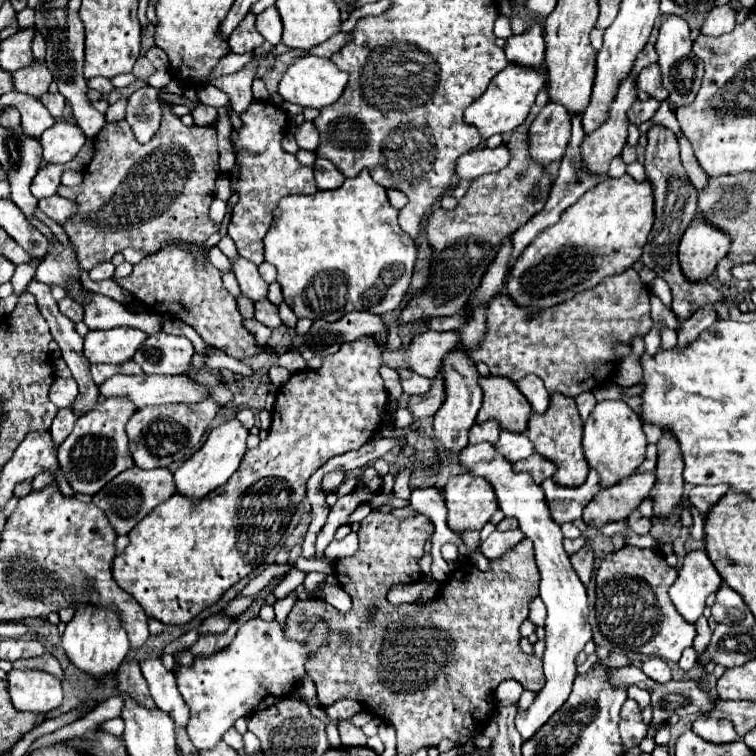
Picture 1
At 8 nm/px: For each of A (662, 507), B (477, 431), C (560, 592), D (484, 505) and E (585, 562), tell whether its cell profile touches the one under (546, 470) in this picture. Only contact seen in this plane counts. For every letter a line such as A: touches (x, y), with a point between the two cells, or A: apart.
A: apart
B: apart
C: touches (527, 473)
D: apart
E: apart

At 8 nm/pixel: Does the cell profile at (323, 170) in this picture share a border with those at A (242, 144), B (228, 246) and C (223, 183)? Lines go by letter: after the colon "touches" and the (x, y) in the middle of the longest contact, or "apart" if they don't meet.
A: touches (314, 178)
B: apart
C: apart

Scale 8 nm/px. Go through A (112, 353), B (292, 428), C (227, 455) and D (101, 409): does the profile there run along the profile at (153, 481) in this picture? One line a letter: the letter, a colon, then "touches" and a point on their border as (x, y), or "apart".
A: apart
B: touches (149, 513)
C: touches (173, 483)
D: touches (112, 479)

